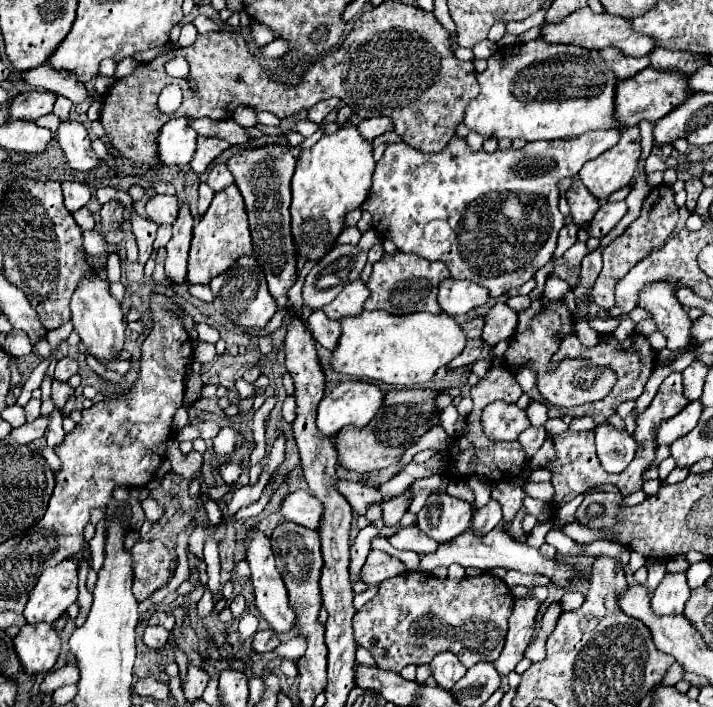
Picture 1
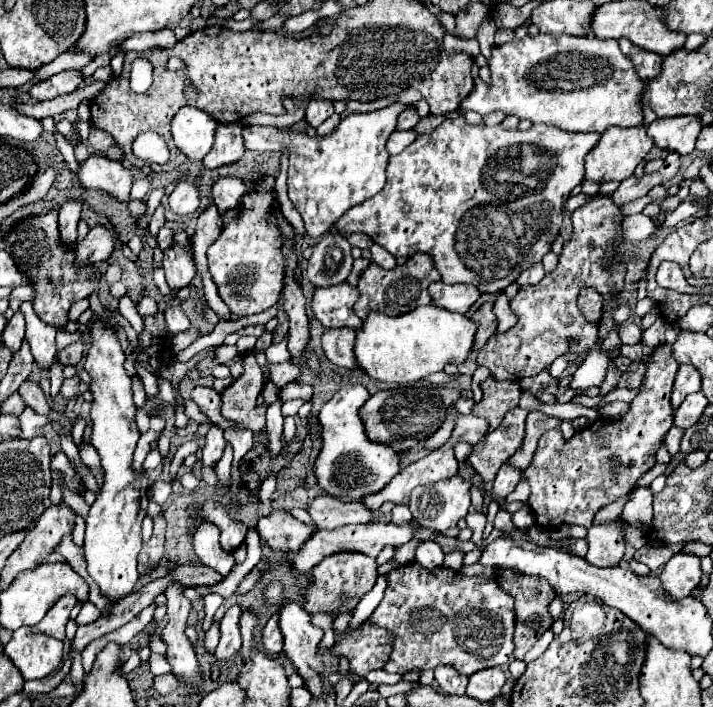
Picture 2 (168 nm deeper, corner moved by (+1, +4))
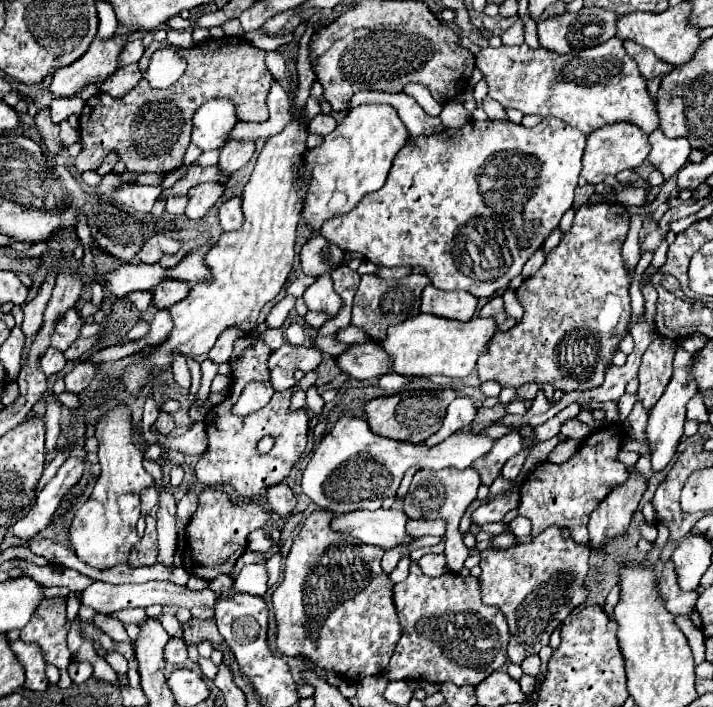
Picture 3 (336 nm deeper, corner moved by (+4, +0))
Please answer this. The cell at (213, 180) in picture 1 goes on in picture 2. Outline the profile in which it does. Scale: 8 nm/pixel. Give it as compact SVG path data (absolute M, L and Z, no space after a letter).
M220 178L214 184L214 204L220 214L226 214L228 210L234 210L240 202L240 198L246 194L246 184L240 178Z

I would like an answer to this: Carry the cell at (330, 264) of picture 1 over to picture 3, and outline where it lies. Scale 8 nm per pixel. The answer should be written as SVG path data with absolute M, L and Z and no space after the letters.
M313 234L301 248L301 266L307 276L323 276L343 264L343 250L321 234Z

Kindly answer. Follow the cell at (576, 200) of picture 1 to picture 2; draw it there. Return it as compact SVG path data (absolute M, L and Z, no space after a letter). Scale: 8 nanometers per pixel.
M592 198L572 212L572 238L564 244L556 270L546 274L538 284L520 288L510 300L518 324L512 330L490 338L478 352L476 362L490 368L494 380L518 382L520 378L536 376L548 368L554 358L564 354L570 354L574 362L580 362L580 358L596 346L598 322L588 322L584 318L576 306L576 298L582 288L594 288L604 300L612 300L612 296L624 290L626 266L616 254L616 248L622 242L622 220L624 216L612 198Z

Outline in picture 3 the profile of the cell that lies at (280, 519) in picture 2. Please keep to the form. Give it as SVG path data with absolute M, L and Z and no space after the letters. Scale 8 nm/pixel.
M277 484L275 488L267 488L267 502L279 518L287 518L295 508L295 494L287 484Z

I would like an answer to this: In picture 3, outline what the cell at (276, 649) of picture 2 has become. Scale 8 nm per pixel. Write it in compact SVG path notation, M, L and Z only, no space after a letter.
M313 512L305 520L295 544L289 550L285 578L273 592L273 610L277 622L275 646L281 656L307 656L323 670L337 672L349 682L361 682L367 676L383 672L393 656L397 640L401 638L401 626L391 600L393 582L379 564L383 548L359 544L359 540L351 540L351 536L343 536L343 532L333 532L329 528L331 518L331 512Z

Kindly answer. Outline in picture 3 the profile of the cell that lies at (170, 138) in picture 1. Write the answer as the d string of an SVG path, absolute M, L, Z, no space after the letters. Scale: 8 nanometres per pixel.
M211 100L197 108L193 114L193 132L191 144L195 144L201 152L215 150L223 144L229 130L237 124L235 108L227 100Z

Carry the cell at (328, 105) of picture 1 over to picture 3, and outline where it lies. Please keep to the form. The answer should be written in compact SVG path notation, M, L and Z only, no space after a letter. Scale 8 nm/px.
M317 114L315 118L311 118L309 120L309 126L307 126L307 132L309 134L329 134L329 132L333 132L335 130L335 126L337 126L337 122L335 122L335 118L333 116L329 116L329 114Z

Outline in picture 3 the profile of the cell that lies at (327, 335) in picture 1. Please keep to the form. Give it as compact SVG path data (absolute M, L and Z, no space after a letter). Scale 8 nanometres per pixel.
M373 340L349 346L335 358L335 364L341 372L357 380L389 374L389 356Z

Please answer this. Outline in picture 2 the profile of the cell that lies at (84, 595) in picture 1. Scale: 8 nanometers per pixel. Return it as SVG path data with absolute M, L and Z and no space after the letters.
M84 602L80 614L76 616L76 624L78 624L78 626L82 626L82 624L92 624L92 622L96 622L100 616L102 616L102 612L100 612L92 602Z

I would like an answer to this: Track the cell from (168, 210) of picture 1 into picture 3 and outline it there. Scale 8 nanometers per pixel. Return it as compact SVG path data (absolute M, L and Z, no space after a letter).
M209 182L209 184L197 184L187 192L187 208L185 216L191 220L199 220L205 216L205 212L217 202L217 198L223 194L223 186L219 182Z

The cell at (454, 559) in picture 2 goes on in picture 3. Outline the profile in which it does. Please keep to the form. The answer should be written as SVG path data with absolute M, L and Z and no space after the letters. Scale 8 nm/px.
M443 468L443 470L419 470L413 476L411 488L405 496L403 502L403 512L411 520L445 520L447 532L445 532L446 542L444 556L446 558L449 572L461 572L463 562L470 555L470 550L464 545L463 536L459 532L459 522L467 510L467 506L477 498L479 490L479 474L473 468L467 470L457 470L457 468Z

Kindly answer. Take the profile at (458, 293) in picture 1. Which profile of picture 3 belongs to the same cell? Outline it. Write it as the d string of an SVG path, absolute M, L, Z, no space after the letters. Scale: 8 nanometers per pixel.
M427 286L421 296L421 312L443 316L443 318L453 318L461 322L471 320L475 308L477 308L477 298L463 290L443 292L433 286Z

